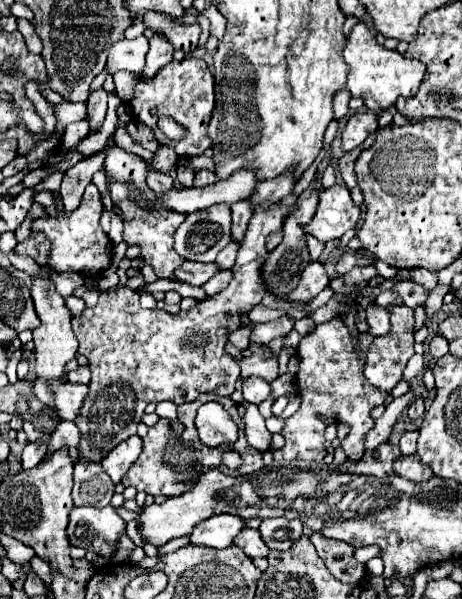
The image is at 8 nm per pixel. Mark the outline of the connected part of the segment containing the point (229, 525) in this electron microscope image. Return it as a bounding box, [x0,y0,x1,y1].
[190,515,246,549]

